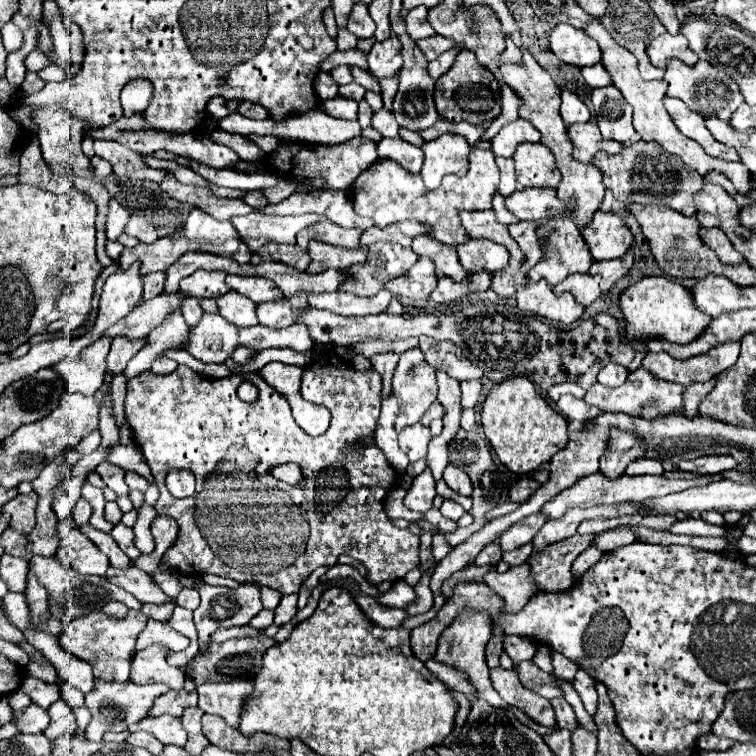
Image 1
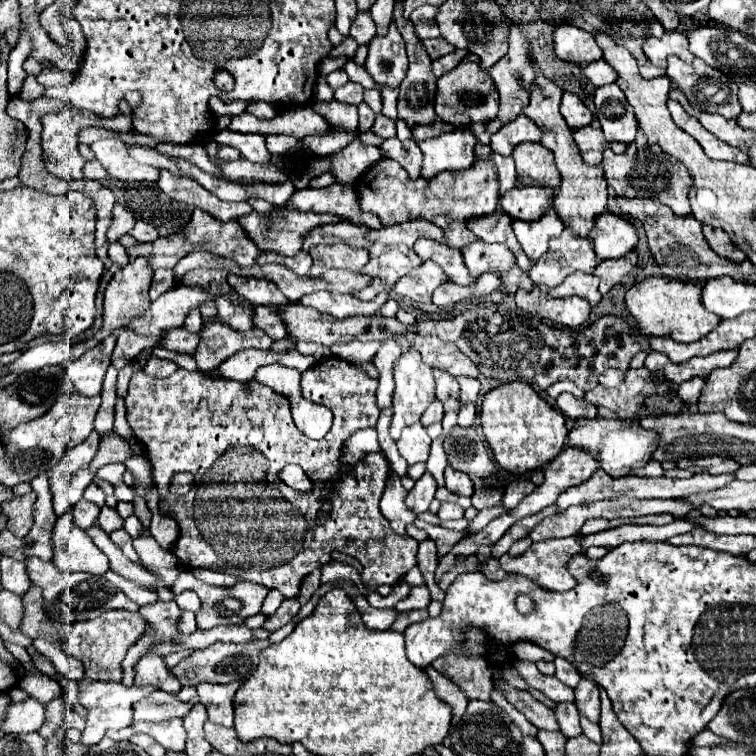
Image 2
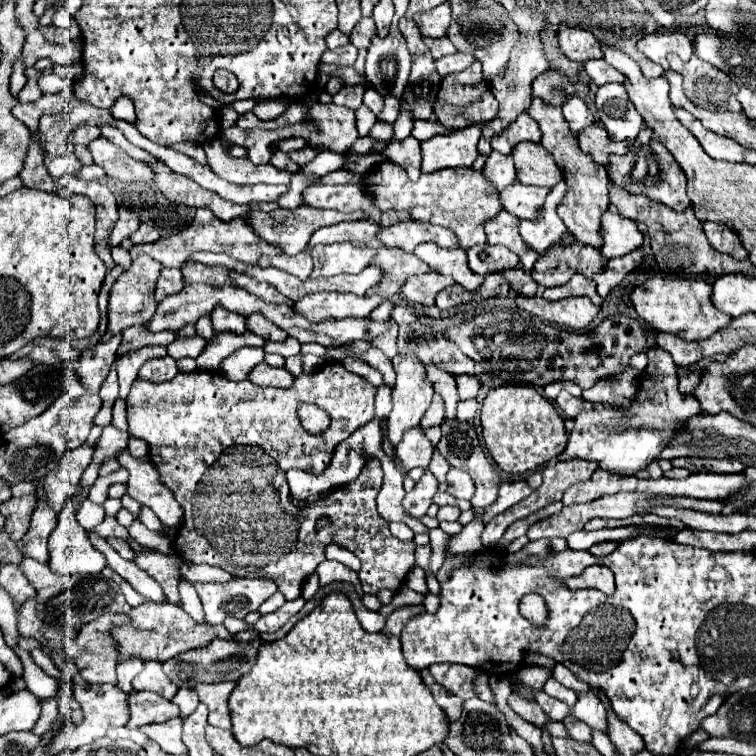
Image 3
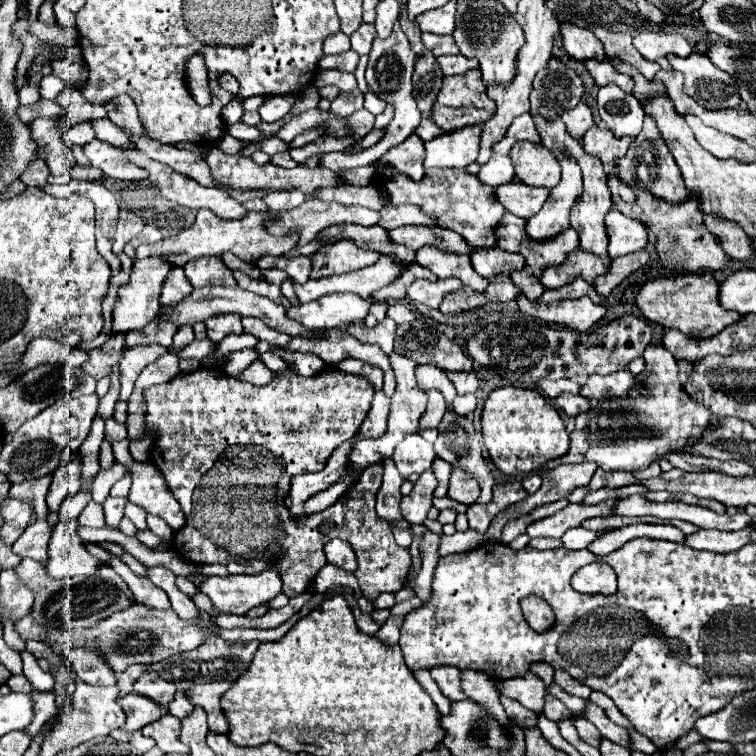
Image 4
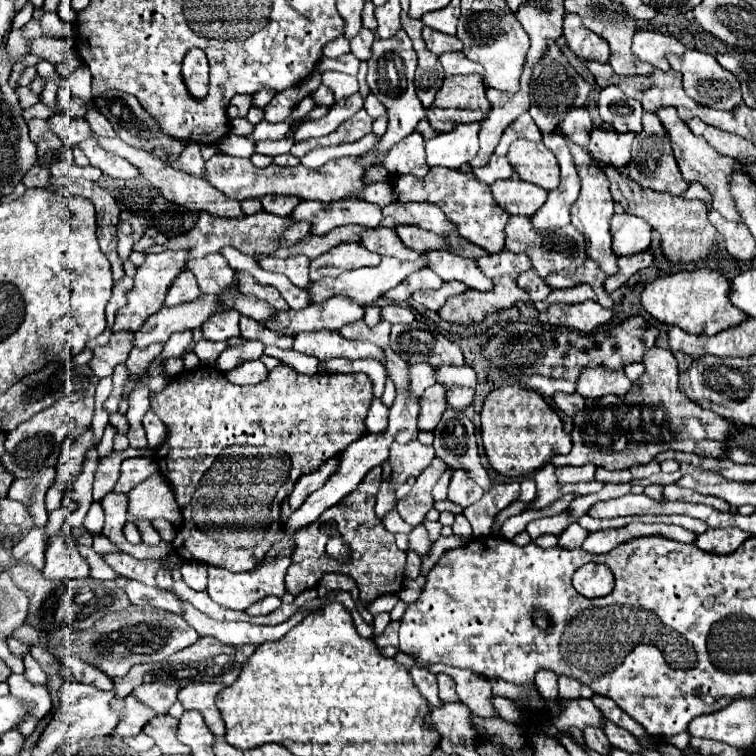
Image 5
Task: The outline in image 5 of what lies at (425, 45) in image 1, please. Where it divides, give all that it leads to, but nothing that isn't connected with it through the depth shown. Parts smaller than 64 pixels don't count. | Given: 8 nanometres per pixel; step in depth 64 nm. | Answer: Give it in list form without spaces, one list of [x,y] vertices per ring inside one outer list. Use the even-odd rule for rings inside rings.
[[[432,28],[422,30],[422,40],[426,42],[426,48],[430,52],[434,52],[436,56],[442,56],[446,52],[460,52],[462,50],[462,42],[456,36],[434,32]]]

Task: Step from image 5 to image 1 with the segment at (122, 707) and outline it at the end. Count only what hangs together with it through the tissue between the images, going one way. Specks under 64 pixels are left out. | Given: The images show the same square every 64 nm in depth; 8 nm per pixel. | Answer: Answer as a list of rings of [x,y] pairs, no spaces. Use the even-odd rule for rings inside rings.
[[[170,690],[166,696],[158,696],[154,700],[148,716],[162,716],[162,714],[182,716],[184,708],[196,706],[196,702],[198,702],[196,690],[192,690],[192,692],[186,692],[186,690]]]

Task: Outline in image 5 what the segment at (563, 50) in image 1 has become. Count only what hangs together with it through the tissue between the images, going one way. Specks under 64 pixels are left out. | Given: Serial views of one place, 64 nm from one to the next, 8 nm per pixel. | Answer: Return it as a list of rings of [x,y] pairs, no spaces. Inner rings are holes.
[[[570,14],[564,18],[562,26],[562,36],[566,38],[568,48],[582,60],[596,60],[596,62],[608,62],[610,48],[608,42],[596,36],[592,30],[584,28],[580,18]]]

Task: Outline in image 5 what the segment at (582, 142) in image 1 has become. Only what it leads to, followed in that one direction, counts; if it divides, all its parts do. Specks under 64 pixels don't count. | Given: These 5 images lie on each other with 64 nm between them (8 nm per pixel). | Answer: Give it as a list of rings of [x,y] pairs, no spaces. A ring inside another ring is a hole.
[[[594,128],[590,132],[590,144],[588,152],[594,160],[598,160],[602,166],[614,166],[622,168],[630,162],[630,144],[634,140],[634,134],[618,134],[608,128]]]

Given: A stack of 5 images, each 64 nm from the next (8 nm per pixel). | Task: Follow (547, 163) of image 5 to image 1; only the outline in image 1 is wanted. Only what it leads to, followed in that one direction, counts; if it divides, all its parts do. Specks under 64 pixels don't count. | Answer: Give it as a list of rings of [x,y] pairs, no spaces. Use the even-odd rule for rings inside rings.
[[[520,144],[514,152],[516,176],[520,186],[550,186],[560,184],[560,172],[552,152],[542,144]]]

